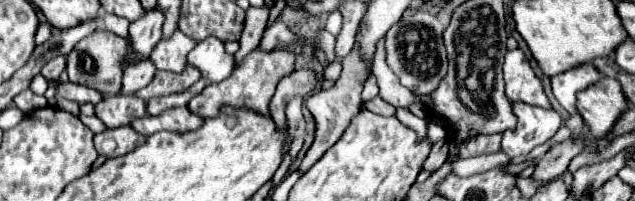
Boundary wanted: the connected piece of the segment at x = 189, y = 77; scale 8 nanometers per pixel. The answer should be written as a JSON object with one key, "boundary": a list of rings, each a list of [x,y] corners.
{"boundary":[[[186,65],[186,69],[180,71],[180,73],[158,71],[154,81],[150,85],[146,85],[144,89],[138,89],[134,95],[148,101],[152,97],[162,97],[162,95],[172,95],[172,93],[186,91],[192,83],[196,83],[200,79],[202,79],[202,73],[192,65]]]}

